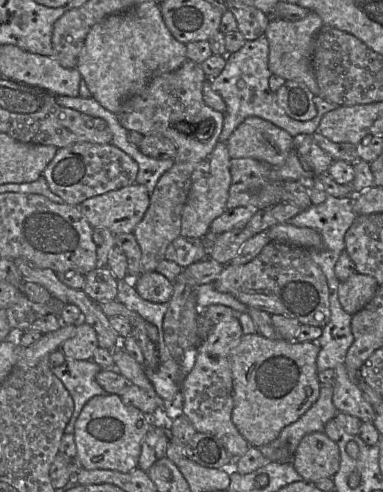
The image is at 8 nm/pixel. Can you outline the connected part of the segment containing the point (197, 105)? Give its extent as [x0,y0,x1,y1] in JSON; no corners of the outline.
[117,60,224,273]

